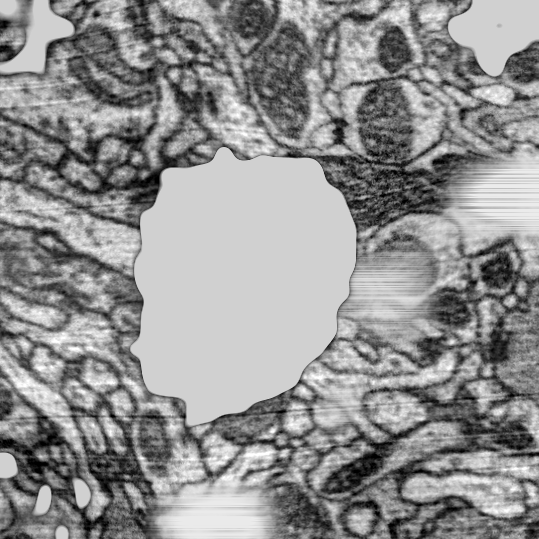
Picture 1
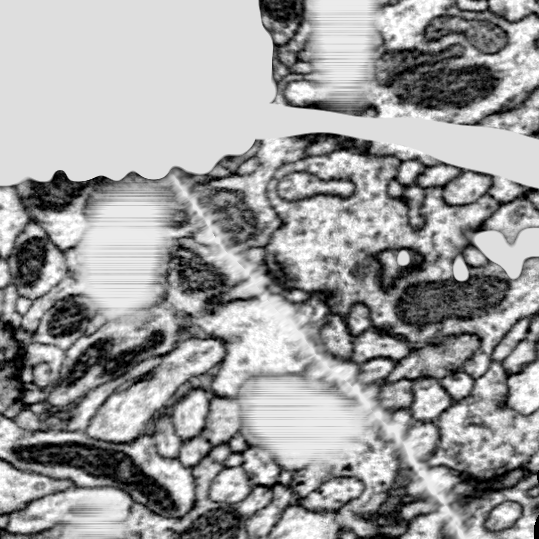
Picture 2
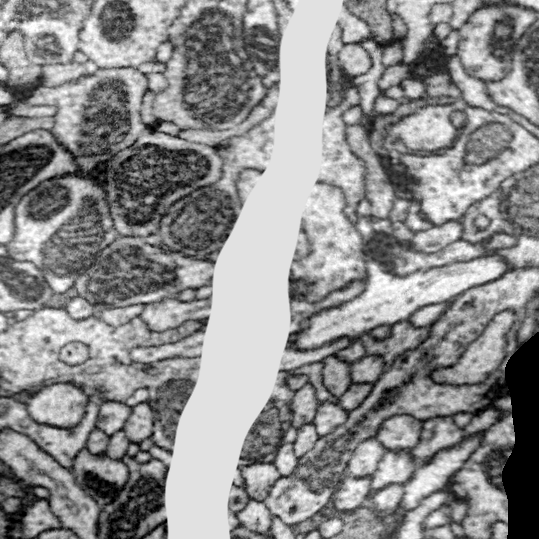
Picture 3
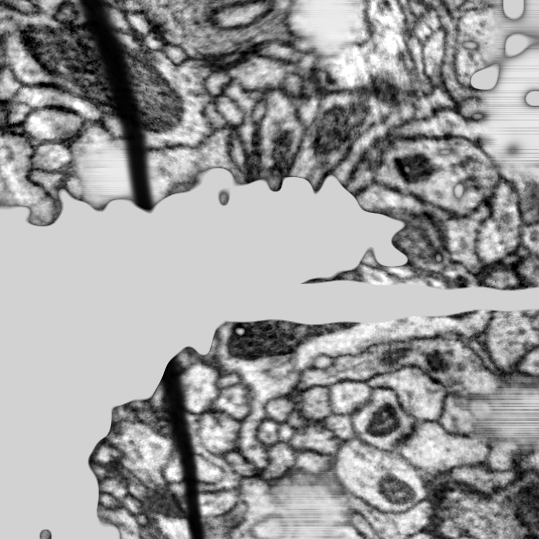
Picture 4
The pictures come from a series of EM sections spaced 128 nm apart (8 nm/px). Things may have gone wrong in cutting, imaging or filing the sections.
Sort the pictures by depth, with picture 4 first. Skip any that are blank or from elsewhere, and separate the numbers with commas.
4, 2, 1, 3

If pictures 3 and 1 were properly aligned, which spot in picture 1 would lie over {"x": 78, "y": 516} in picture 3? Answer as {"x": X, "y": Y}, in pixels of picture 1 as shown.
{"x": 351, "y": 525}

